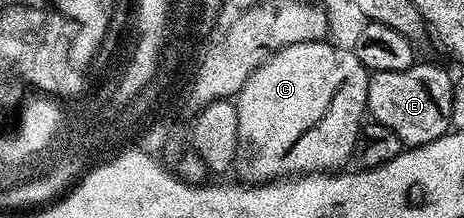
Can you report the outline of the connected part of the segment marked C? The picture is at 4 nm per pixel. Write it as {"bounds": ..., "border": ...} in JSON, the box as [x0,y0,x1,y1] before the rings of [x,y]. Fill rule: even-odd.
{"bounds":[235,40,370,184],"border":[[[329,40],[291,44],[269,55],[238,92],[235,105],[239,112],[239,144],[235,174],[249,184],[276,182],[279,178],[302,172],[337,172],[345,158],[352,159],[357,136],[367,118],[367,92],[370,71],[352,49],[332,46]]]}

